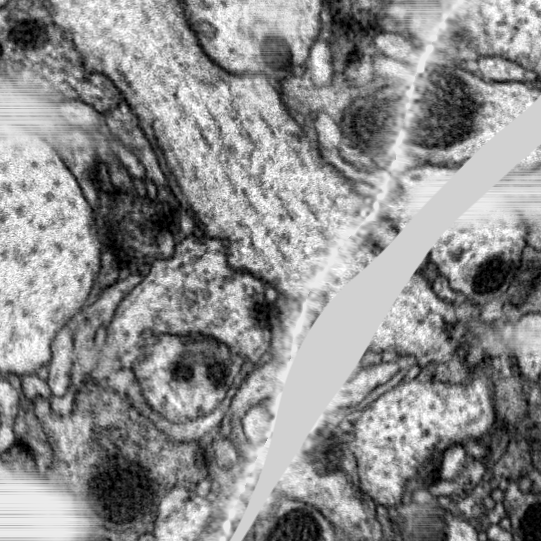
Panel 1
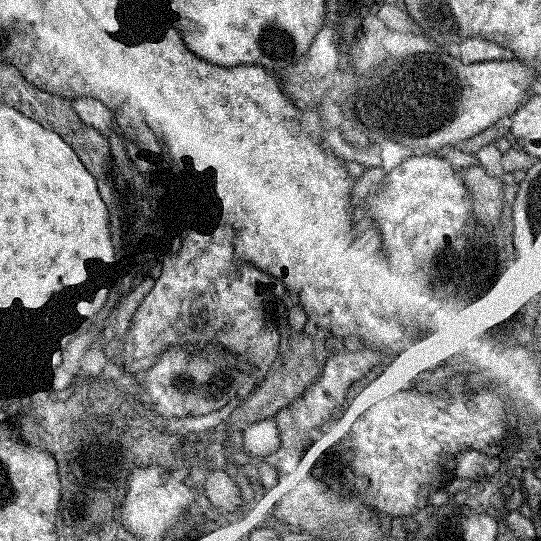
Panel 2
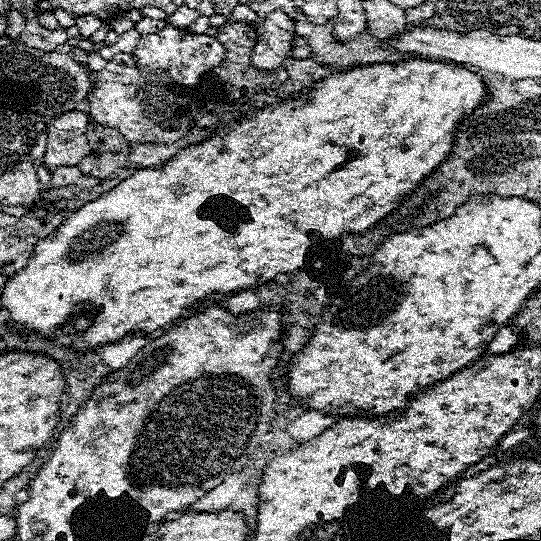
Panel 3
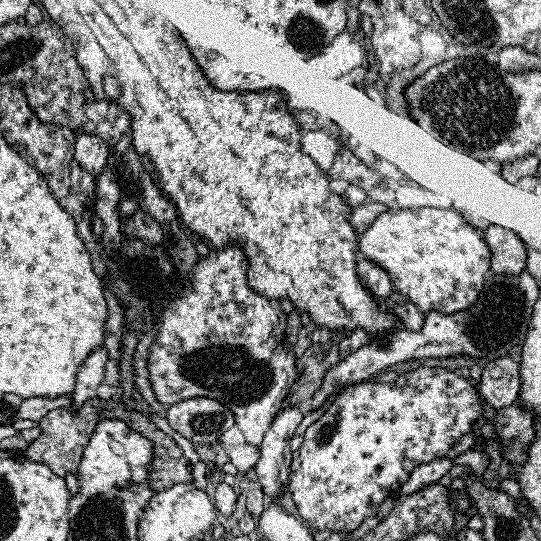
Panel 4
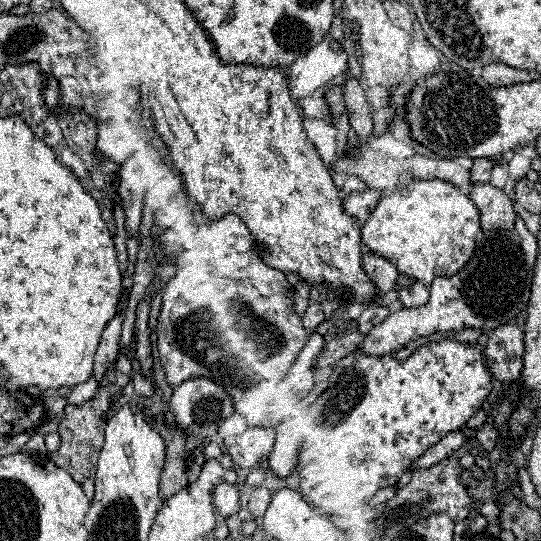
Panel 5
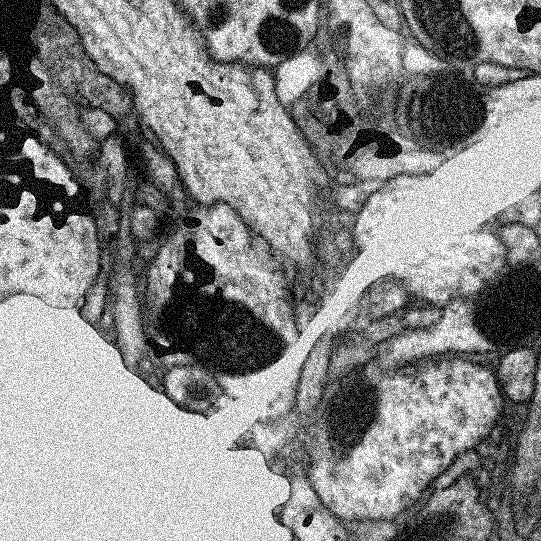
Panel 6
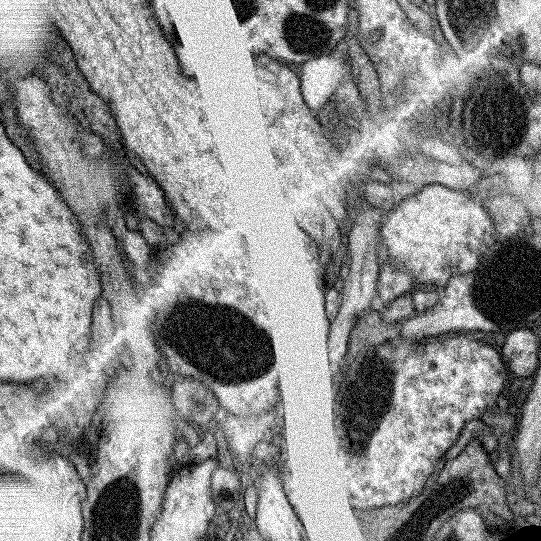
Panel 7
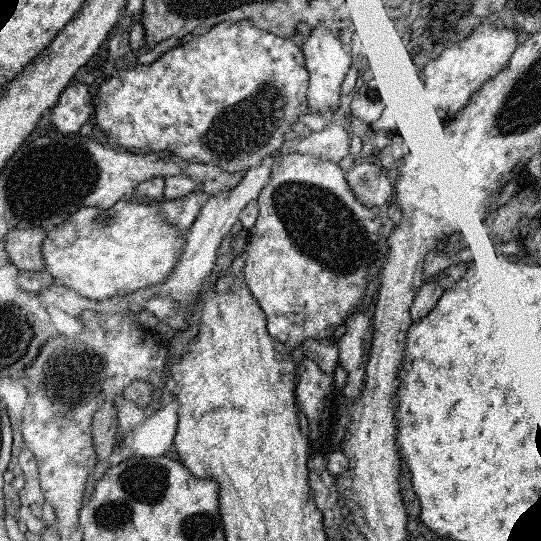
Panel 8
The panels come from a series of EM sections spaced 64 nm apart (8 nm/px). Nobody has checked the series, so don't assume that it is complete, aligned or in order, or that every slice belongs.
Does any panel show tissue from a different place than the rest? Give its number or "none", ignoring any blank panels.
3

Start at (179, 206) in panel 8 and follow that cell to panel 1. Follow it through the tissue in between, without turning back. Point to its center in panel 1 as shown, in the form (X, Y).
(384, 232)

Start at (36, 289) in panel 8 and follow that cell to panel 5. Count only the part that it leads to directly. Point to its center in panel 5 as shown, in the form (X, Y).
(481, 172)

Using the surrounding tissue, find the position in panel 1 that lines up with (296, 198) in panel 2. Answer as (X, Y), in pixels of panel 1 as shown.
(302, 212)

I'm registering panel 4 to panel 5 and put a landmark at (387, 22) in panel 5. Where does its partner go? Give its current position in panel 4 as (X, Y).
(402, 16)

